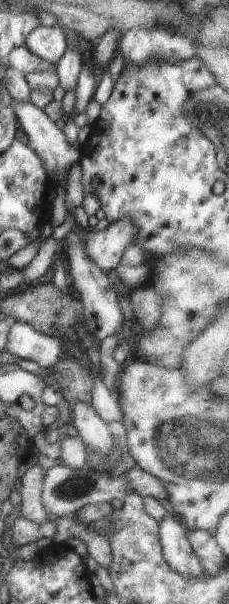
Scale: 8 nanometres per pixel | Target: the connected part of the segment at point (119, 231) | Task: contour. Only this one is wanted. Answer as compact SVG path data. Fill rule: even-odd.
M126 218L111 222L103 231L84 229L89 257L106 272L121 262L126 247L135 242L135 226Z

